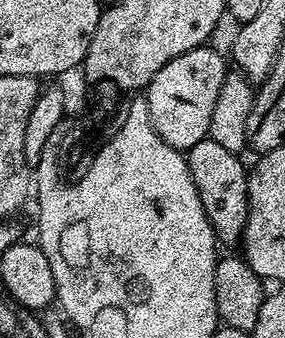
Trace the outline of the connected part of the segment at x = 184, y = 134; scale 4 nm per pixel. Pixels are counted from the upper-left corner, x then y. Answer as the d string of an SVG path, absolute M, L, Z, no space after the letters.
M210 44L199 45L193 51L185 51L185 55L177 55L177 59L169 59L146 87L145 100L153 127L174 149L192 149L208 137L209 119L213 119L221 83L225 83L229 72L228 58L211 48Z

